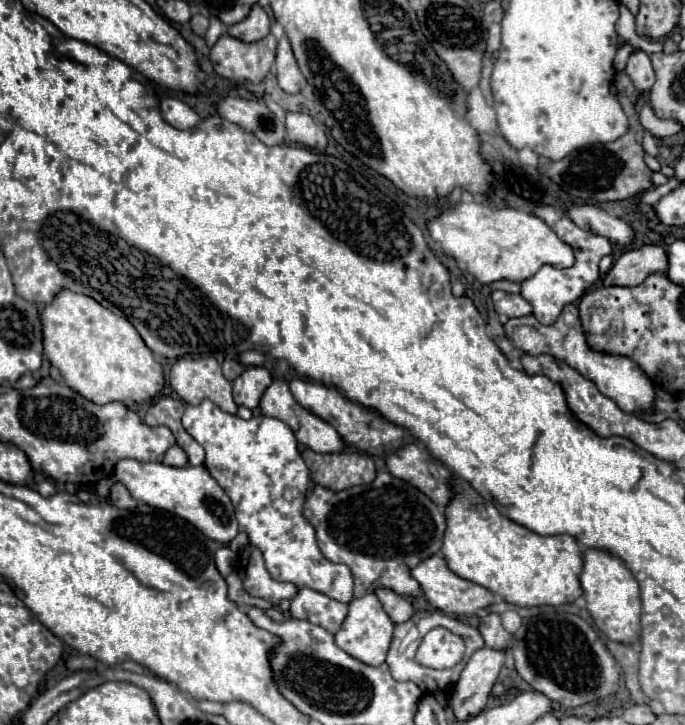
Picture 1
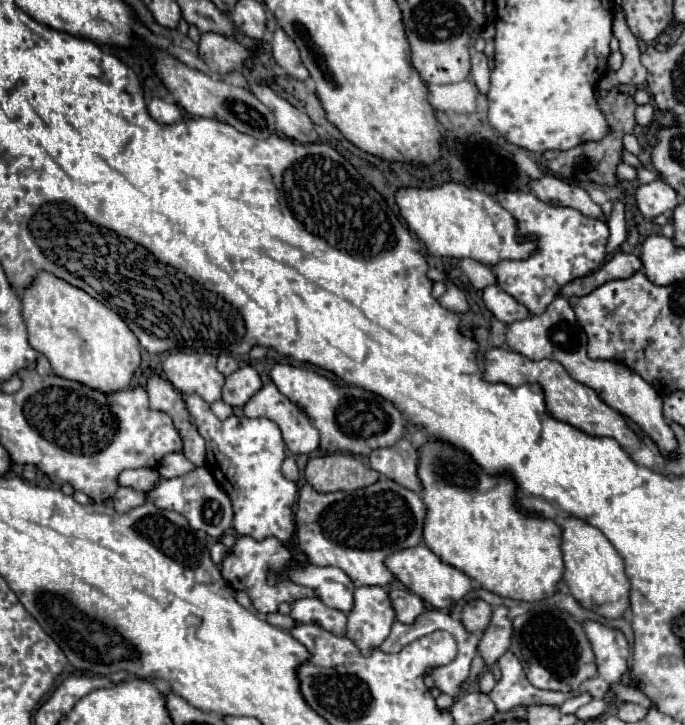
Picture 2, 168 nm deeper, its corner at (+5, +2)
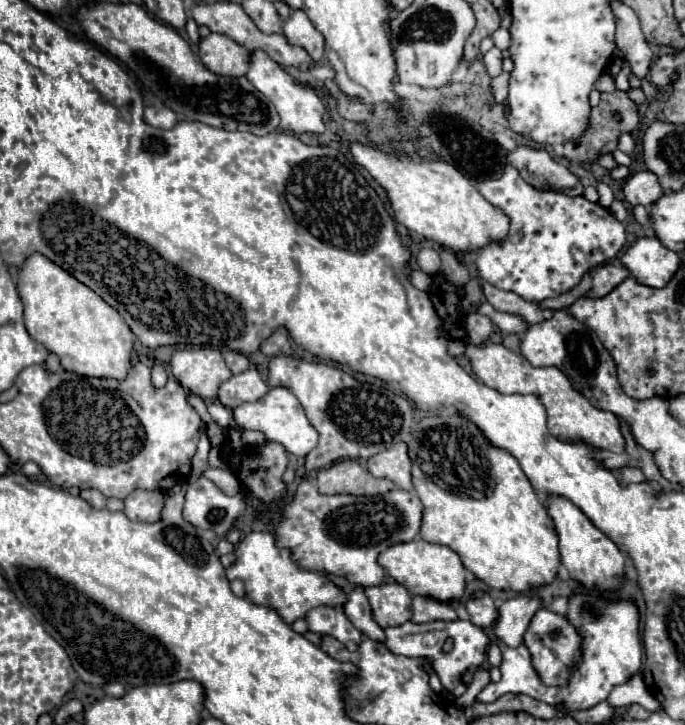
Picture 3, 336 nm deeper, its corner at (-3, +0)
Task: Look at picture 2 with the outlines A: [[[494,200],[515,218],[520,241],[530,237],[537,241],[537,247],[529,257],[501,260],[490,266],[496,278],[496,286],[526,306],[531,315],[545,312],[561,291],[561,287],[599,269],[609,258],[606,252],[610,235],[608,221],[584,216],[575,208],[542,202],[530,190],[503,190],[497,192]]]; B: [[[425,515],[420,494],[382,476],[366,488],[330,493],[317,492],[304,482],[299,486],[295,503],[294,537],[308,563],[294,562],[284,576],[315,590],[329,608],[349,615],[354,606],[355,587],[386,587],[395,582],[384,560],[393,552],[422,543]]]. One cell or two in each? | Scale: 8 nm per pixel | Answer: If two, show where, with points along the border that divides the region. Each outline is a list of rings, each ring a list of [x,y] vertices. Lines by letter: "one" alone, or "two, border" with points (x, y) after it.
A: one
B: two, border (308, 563), (338, 567), (355, 586)

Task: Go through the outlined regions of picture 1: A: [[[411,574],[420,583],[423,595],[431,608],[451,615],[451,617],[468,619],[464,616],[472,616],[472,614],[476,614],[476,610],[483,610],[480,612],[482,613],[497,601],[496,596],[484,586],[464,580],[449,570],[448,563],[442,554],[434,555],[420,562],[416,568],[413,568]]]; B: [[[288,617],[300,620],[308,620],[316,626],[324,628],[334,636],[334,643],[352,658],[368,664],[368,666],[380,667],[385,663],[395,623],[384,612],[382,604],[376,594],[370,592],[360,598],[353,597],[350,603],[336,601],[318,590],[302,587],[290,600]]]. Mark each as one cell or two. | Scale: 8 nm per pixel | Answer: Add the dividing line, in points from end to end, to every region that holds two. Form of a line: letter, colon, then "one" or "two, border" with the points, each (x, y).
A: one
B: two, border (349, 603), (347, 614), (335, 634)

